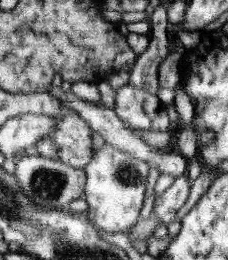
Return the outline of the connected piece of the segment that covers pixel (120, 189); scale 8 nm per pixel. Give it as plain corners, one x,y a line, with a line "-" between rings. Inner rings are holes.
105,142
101,149
95,150
94,158
86,166
86,185
83,198
88,202
91,219
96,226
105,232
129,232
140,217
145,190
147,190
147,177
151,165
146,160
139,160
121,148

